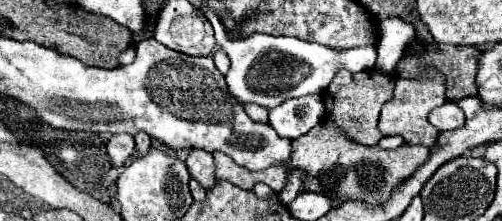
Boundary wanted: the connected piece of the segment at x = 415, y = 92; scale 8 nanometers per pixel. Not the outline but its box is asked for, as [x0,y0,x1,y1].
[379,67,447,151]

